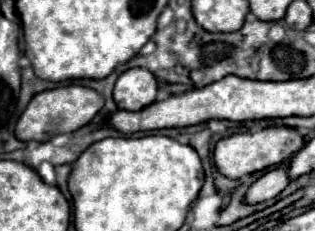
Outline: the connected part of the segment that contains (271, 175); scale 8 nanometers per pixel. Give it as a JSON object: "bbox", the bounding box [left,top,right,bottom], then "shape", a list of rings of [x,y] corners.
{"bbox":[244,168,288,204],"shape":[[[276,168],[270,170],[266,174],[262,174],[244,194],[244,202],[246,204],[258,204],[264,200],[270,200],[274,196],[278,196],[284,188],[288,186],[288,176],[284,168]]]}

